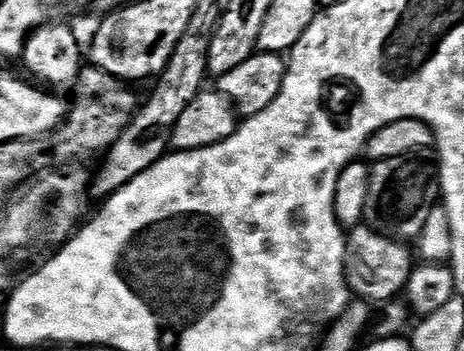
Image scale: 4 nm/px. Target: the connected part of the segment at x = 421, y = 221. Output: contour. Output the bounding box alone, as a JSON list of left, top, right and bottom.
[364,156,440,240]

